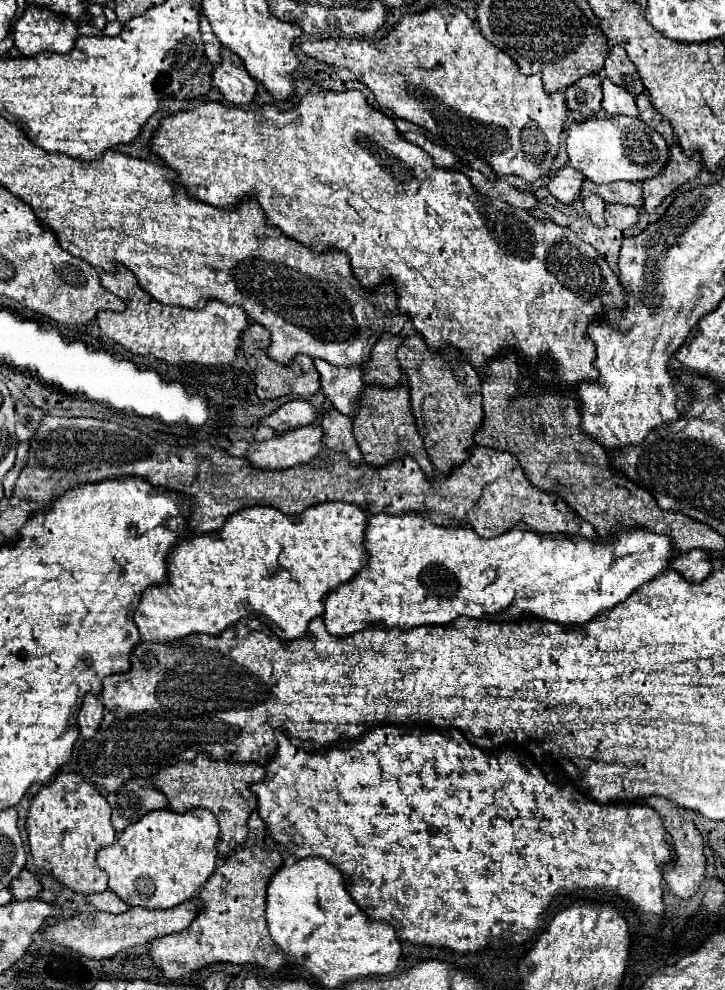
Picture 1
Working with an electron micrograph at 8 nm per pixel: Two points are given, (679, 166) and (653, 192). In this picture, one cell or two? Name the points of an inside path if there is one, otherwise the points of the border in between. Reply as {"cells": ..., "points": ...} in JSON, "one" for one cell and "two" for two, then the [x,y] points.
{"cells":"one","points":[[659,190]]}

